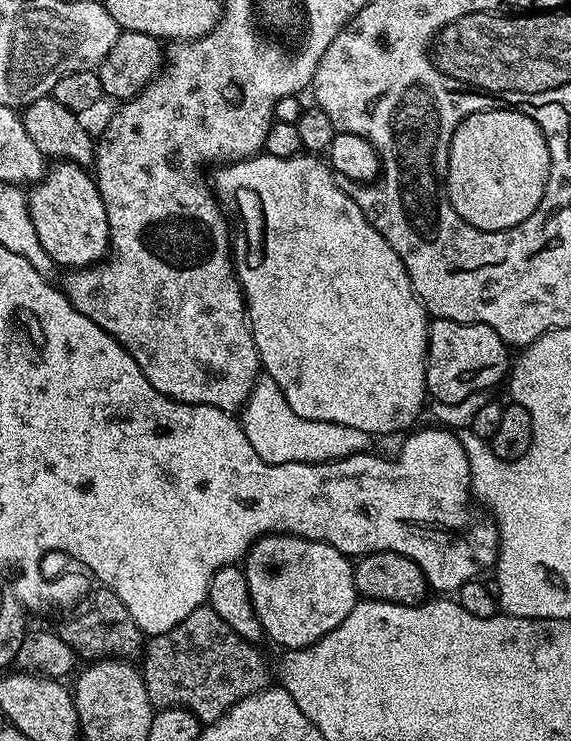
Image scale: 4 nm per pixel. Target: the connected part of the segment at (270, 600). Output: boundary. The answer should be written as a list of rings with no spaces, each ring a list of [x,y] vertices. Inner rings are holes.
[[[287,534],[261,536],[248,549],[242,567],[246,574],[246,586],[250,586],[254,610],[264,627],[265,637],[269,641],[272,639],[274,643],[281,644],[281,649],[284,650],[305,648],[318,642],[326,634],[330,634],[330,630],[339,626],[358,602],[352,573],[353,561],[326,542]]]

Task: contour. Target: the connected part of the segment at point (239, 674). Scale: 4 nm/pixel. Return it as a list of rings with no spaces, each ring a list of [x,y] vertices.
[[[202,606],[198,610],[186,614],[186,618],[182,618],[182,622],[178,622],[178,626],[174,626],[174,630],[166,630],[166,634],[158,634],[157,636],[151,637],[143,649],[142,657],[144,656],[144,664],[142,663],[142,675],[144,677],[144,685],[146,686],[146,694],[150,698],[153,709],[185,708],[193,712],[201,722],[211,722],[222,718],[225,712],[232,709],[242,698],[246,698],[250,694],[260,692],[264,688],[269,687],[268,660],[256,648],[259,647],[253,641],[234,634],[234,630],[230,630],[230,626],[226,626],[226,622],[222,622],[222,618],[218,618],[218,614],[214,614],[214,610],[210,607]]]

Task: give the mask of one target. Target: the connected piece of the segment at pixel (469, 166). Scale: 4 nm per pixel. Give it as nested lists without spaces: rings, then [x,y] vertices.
[[[487,108],[465,118],[448,151],[448,197],[470,226],[501,232],[534,214],[550,183],[550,150],[538,122],[509,108]]]

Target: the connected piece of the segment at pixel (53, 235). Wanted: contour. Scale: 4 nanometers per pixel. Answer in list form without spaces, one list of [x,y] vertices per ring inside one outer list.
[[[56,162],[45,171],[43,177],[31,185],[27,193],[30,222],[34,222],[34,230],[38,234],[38,242],[42,242],[42,250],[52,259],[53,265],[64,270],[91,268],[107,257],[110,249],[108,239],[110,230],[106,222],[106,206],[96,189],[96,182],[91,171],[79,164]]]

